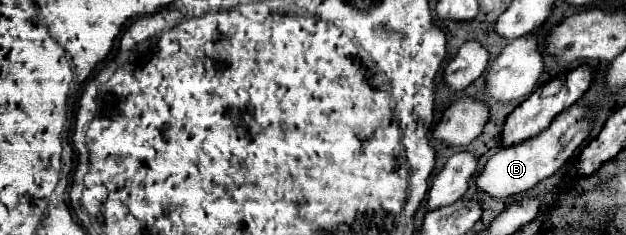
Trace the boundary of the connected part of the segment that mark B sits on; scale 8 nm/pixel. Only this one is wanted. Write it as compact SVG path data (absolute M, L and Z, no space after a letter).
M574 105L570 107L568 111L560 113L552 125L538 133L536 137L516 145L516 147L508 147L508 149L502 149L498 151L496 155L492 155L488 159L488 163L484 165L482 173L476 177L476 189L490 195L490 197L496 197L496 199L504 199L504 197L510 197L510 195L518 195L518 193L524 193L528 189L532 189L534 185L538 185L538 181L554 175L574 153L576 149L582 145L582 141L586 141L586 137L582 139L580 131L576 135L572 135L570 139L564 139L566 131L578 123L578 119L582 119L588 111Z

